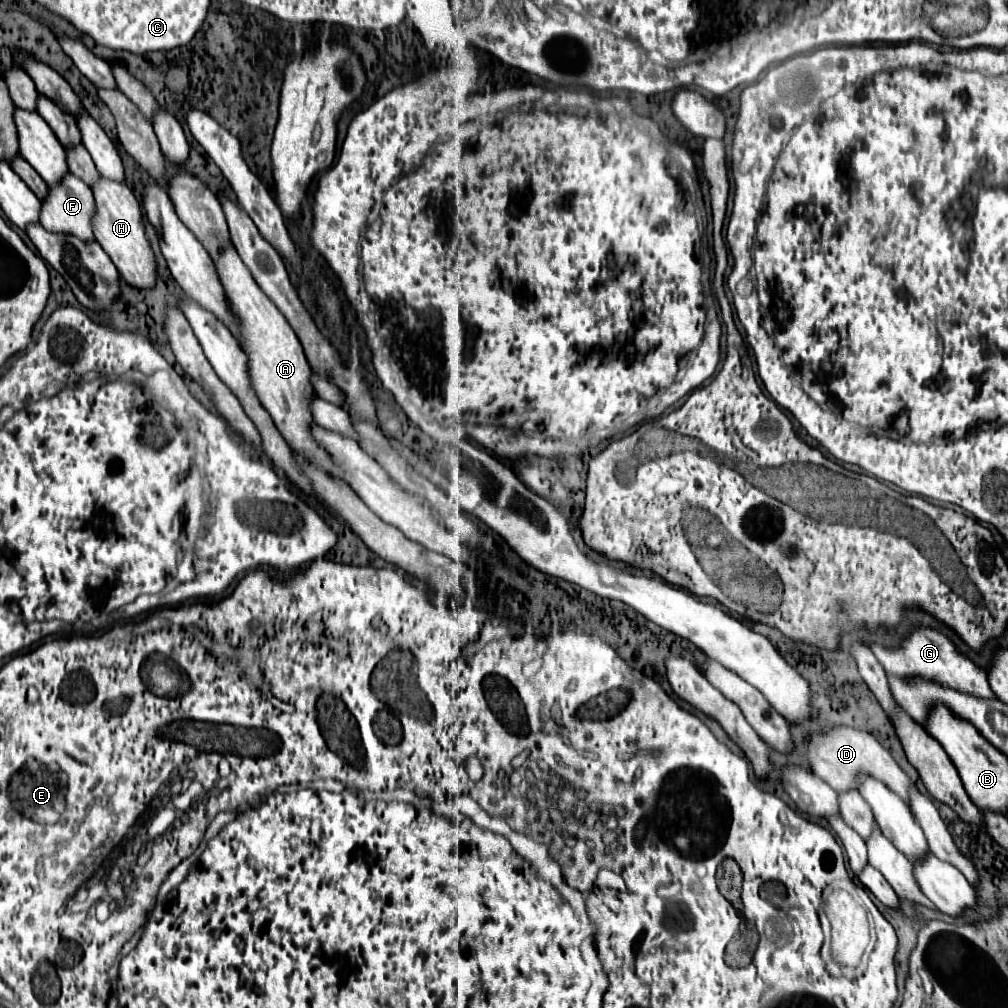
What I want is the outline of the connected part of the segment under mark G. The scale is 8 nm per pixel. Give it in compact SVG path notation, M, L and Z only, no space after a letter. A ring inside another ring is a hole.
M929 627L913 629L907 635L907 639L903 641L903 647L897 651L889 651L881 645L871 645L871 649L889 675L897 675L901 679L919 677L925 681L941 683L941 687L947 687L947 689L953 689L953 691L959 691L965 695L973 695L979 699L997 699L997 695L993 695L993 691L989 687L987 675L971 659L961 655L957 651L957 647L935 629L929 629Z

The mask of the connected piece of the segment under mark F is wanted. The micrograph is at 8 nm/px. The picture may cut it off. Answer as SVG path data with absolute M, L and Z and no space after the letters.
M67 175L57 187L49 189L47 199L41 205L41 225L51 231L51 233L65 233L65 235L75 235L77 239L91 243L95 241L93 233L93 217L95 217L95 197L93 191L75 175Z

